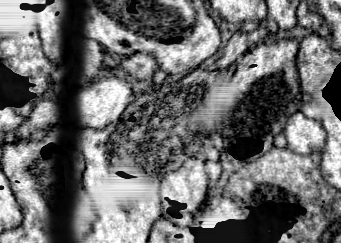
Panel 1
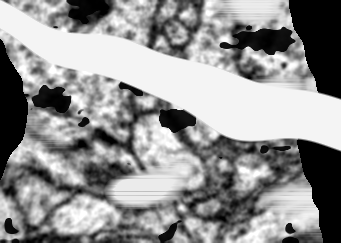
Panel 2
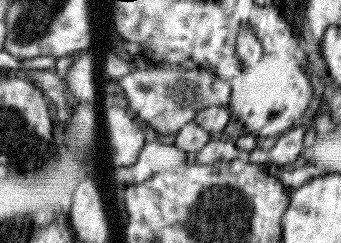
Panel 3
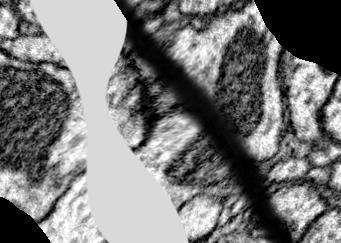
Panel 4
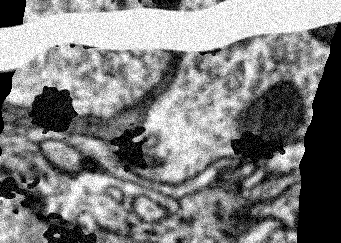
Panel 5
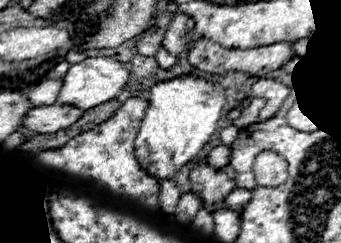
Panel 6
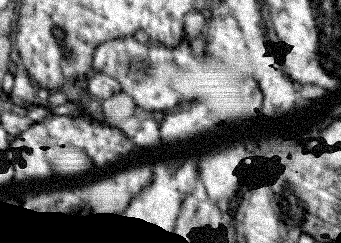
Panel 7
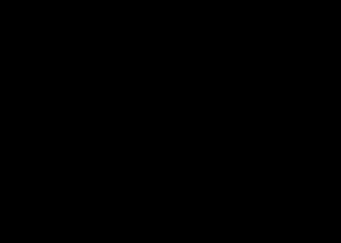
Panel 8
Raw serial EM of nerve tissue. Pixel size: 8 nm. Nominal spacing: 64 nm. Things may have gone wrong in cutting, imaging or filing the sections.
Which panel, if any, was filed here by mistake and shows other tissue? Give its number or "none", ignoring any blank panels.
5

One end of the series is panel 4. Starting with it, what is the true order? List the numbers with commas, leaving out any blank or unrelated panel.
4, 1, 3, 7, 2, 6

